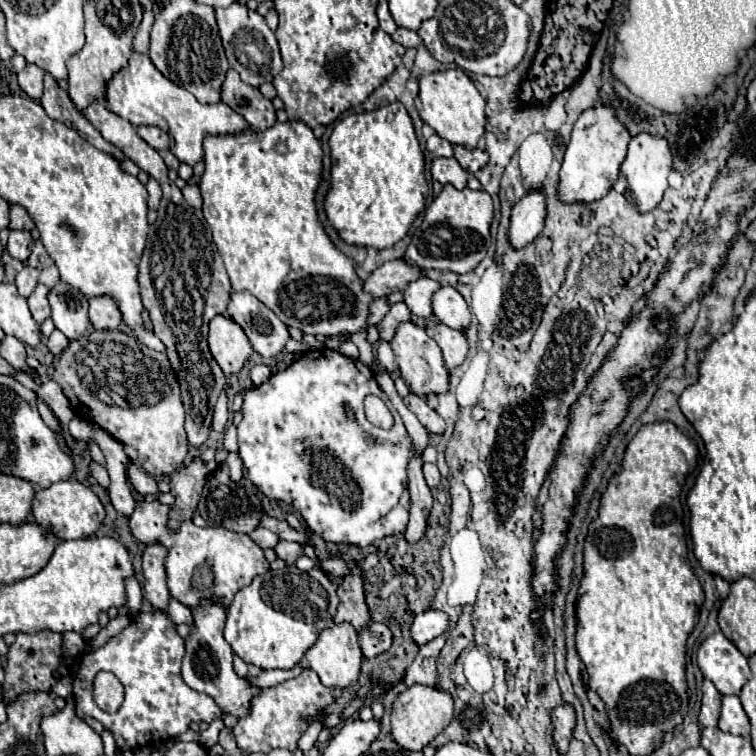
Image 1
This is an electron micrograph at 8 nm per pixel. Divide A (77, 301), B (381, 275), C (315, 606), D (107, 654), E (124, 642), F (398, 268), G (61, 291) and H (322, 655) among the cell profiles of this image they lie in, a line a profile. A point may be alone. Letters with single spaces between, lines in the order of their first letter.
A G
B F
C
D E
H

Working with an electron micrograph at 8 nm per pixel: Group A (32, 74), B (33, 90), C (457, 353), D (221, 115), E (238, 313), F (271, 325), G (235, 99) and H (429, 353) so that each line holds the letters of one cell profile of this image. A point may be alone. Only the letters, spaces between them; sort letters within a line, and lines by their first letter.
A B
C
D
E F
G
H

